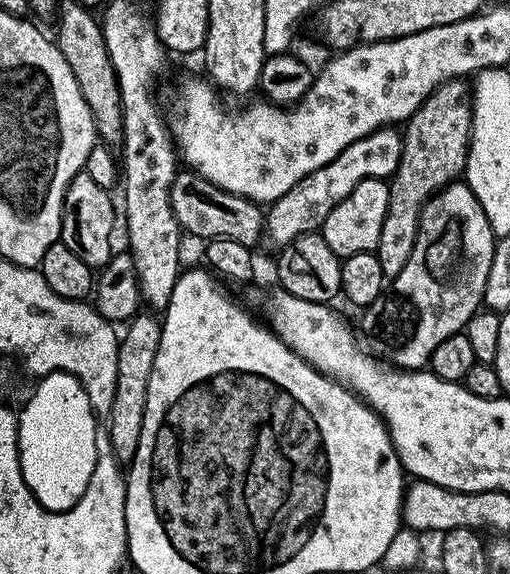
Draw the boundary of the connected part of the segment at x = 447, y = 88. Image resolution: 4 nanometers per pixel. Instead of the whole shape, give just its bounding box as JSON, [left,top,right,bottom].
[377,78,473,278]

